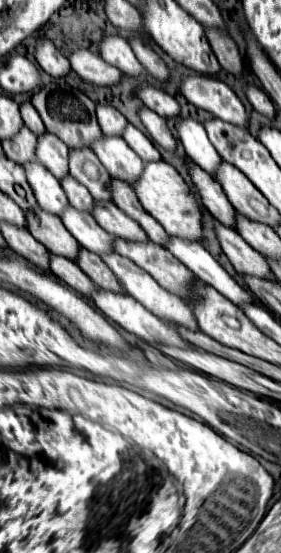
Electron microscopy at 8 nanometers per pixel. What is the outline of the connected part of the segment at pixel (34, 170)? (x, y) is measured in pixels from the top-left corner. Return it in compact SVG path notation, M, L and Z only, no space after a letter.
M38 161L24 163L24 171L38 205L48 213L60 215L68 205L68 199L60 187L60 181L52 173L48 173L48 169L44 169L44 165L40 165Z

